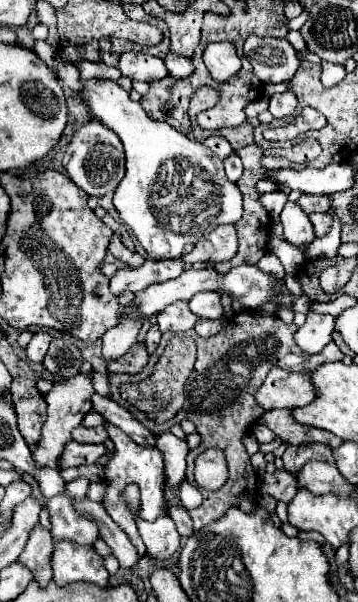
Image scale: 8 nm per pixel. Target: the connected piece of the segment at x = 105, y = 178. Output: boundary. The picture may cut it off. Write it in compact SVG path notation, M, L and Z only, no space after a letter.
M87 121L71 139L65 157L63 157L63 167L67 163L67 175L69 179L83 189L87 195L103 197L107 193L113 193L119 185L119 181L125 175L125 153L119 137L105 127L99 121Z

